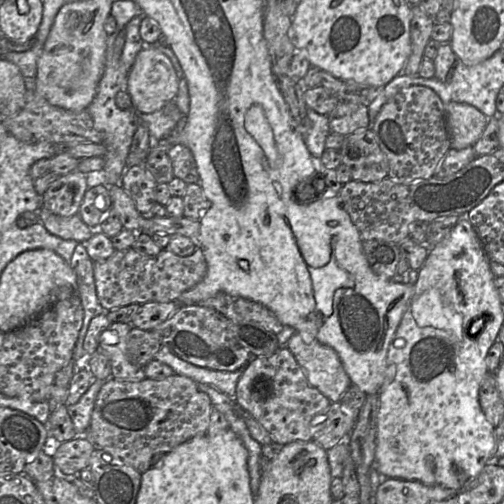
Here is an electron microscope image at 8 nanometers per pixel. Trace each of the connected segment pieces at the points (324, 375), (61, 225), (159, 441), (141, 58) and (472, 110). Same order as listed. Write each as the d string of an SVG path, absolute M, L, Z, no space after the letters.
M295 332L287 343L309 383L331 403L340 402L351 385L336 351L307 333Z
M41 206L38 210L38 215L39 222L50 234L65 240L75 240L78 243L84 243L91 238L95 231L95 229L88 227L78 214L63 217Z
M173 374L162 380L144 378L143 380L138 382L123 381L110 377L104 382L97 395L87 433L78 436L86 437L86 439L88 439L93 444L94 449L100 449L109 453L113 458L120 459L125 465L133 467L142 474L151 467L151 459L154 455L166 454L174 449L176 446L190 440L191 438L206 434L209 427L212 407L213 406L208 395L200 391L197 387L197 383L187 376Z
M144 46L128 73L126 92L138 114L150 114L174 101L179 79L170 59L154 46Z
M459 102L444 105L450 147L472 147L482 135L488 118L475 107Z

